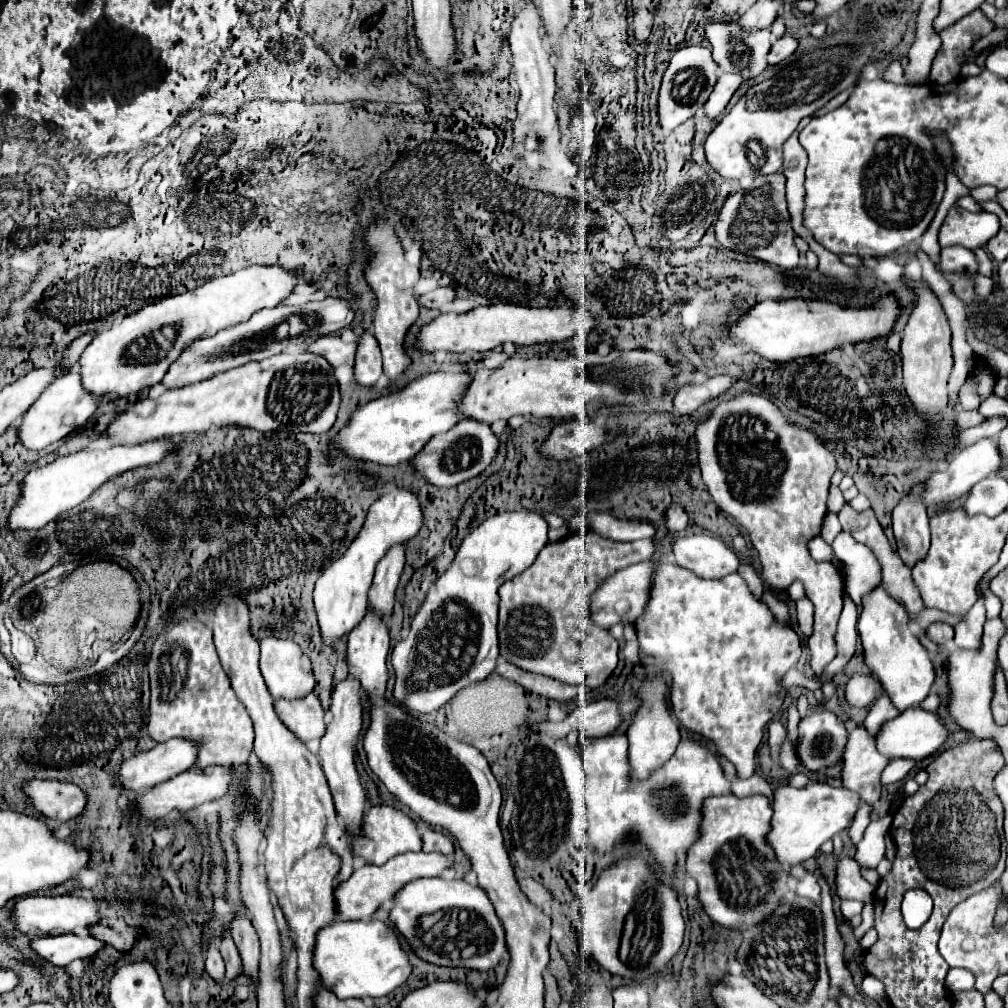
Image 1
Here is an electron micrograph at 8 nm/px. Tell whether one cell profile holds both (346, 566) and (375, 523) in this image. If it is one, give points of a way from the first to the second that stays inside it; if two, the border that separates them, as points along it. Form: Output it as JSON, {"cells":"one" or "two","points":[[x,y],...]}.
{"cells":"one","points":[[362,545]]}

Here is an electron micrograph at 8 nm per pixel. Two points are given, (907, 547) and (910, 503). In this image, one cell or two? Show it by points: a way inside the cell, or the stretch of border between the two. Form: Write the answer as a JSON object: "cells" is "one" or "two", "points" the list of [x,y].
{"cells":"one","points":[[910,535]]}

